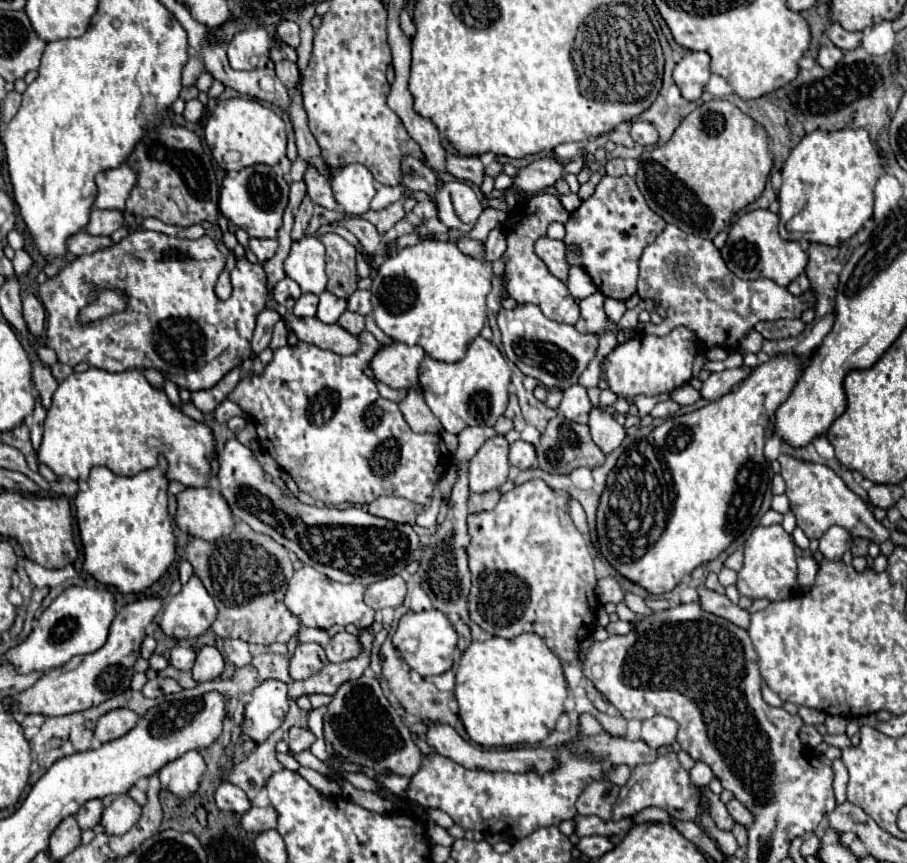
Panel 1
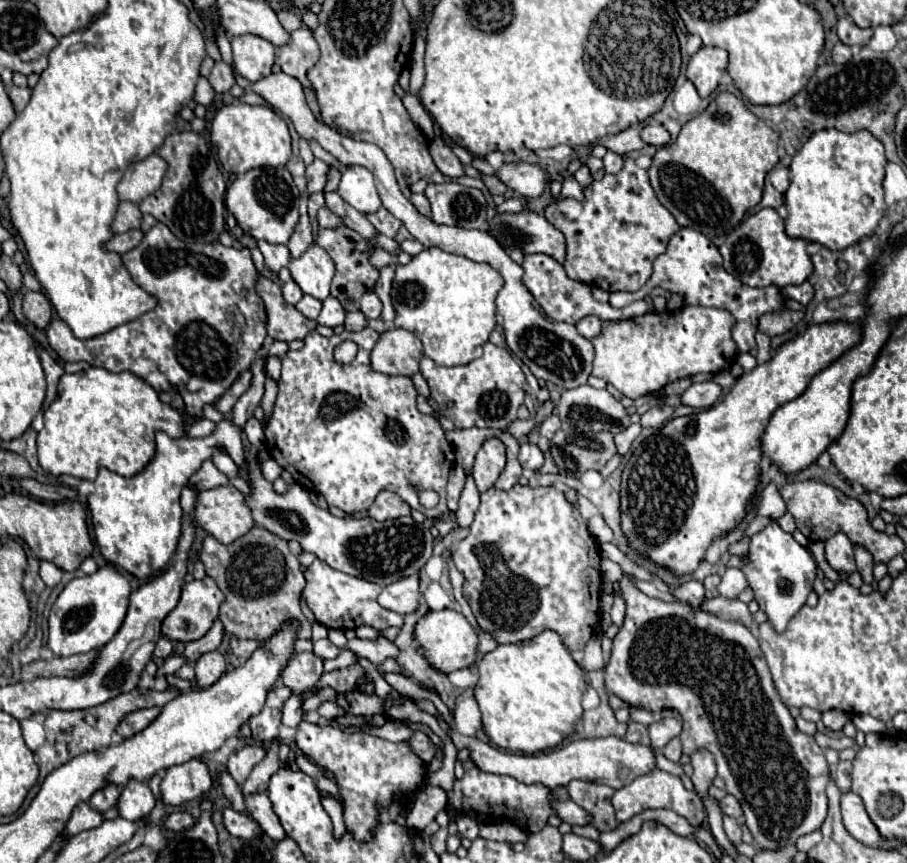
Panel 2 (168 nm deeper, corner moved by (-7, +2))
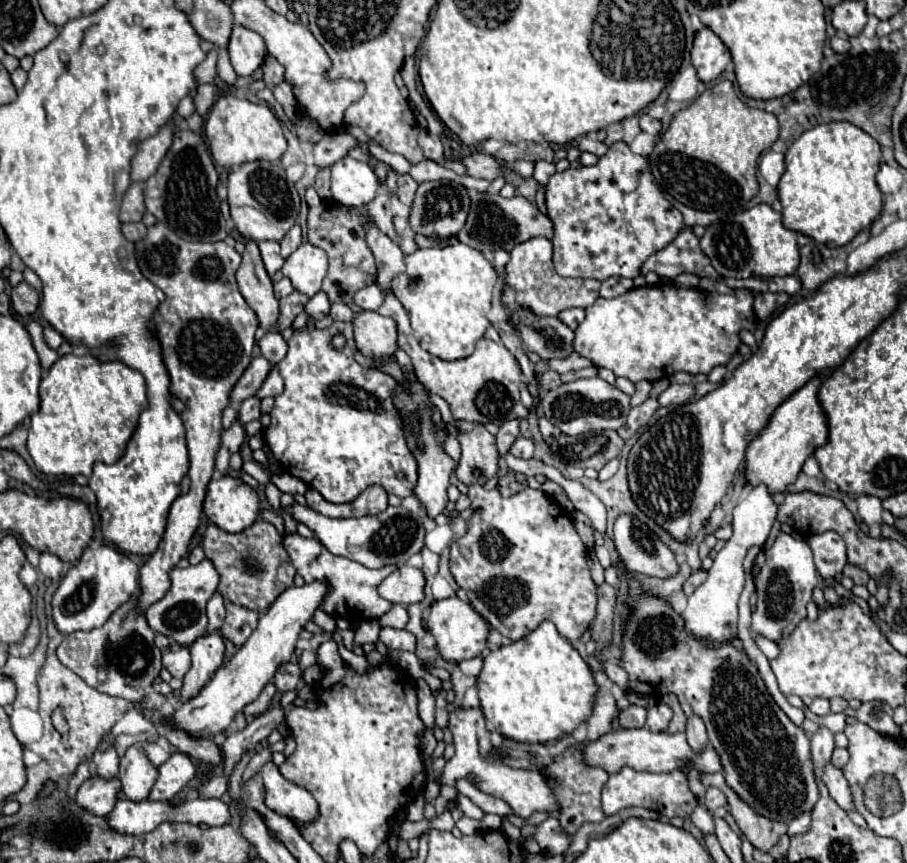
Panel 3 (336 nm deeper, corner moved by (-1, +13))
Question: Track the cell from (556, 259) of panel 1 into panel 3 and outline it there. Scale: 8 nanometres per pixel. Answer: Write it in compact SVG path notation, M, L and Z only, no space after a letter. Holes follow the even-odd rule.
M484 194L484 198L476 198L470 206L470 214L466 220L466 226L462 232L456 234L456 238L462 244L468 244L484 254L490 254L498 248L504 250L512 250L516 244L522 244L530 238L536 236L544 236L548 240L552 240L552 220L542 214L530 200L526 200L524 196L516 194L514 198L502 198L500 194Z

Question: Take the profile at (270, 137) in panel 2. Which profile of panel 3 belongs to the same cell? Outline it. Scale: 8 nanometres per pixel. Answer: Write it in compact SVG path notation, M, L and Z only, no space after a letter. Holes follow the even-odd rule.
M222 96L214 102L206 116L204 132L210 144L210 152L214 162L220 166L238 166L244 162L254 160L280 160L280 156L286 150L286 138L282 134L282 126L274 112L264 106L250 100L242 100L236 96Z

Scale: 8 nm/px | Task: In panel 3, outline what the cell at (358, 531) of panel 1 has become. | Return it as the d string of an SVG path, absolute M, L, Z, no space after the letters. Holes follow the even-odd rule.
M294 502L292 506L284 508L298 524L308 526L316 540L322 542L332 554L350 558L360 562L366 568L382 568L382 566L404 566L410 556L418 554L424 548L424 524L420 512L410 512L402 506L388 506L384 512L376 516L362 516L362 518L328 518L312 510L310 506Z

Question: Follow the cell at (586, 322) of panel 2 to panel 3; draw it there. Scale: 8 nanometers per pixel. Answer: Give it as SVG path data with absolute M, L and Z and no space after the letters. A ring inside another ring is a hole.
M570 308L570 310L562 310L560 314L558 314L558 318L564 322L564 324L568 324L572 330L582 322L582 318L584 318L584 310L582 308Z

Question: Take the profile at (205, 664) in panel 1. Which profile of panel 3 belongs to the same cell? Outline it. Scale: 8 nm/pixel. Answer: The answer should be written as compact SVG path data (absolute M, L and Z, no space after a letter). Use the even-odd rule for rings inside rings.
M218 632L198 638L190 646L192 656L192 668L184 676L182 686L182 700L188 700L200 692L200 688L212 678L212 674L222 666L224 662L224 642Z

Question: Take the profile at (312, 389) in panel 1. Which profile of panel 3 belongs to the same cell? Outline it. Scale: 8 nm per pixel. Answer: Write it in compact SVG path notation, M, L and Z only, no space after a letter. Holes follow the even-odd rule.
M334 322L332 326L322 330L314 324L294 330L292 338L288 340L288 354L280 362L284 392L276 396L274 408L270 412L270 426L264 428L264 440L288 474L318 490L328 502L352 502L372 484L380 484L386 488L388 494L396 494L400 498L414 496L418 462L406 444L402 416L398 414L392 400L392 392L396 390L398 382L382 370L362 368L354 358L356 350L358 348L354 342L352 322ZM338 332L342 332L348 340L346 348L340 352L332 350L328 344L330 338ZM396 472L404 472L406 480L398 480Z

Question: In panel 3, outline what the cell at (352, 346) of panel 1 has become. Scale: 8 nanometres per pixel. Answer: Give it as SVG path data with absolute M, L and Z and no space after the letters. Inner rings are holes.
M246 240L246 250L242 254L242 264L236 272L238 288L250 308L256 312L260 328L274 330L278 324L278 298L274 298L272 280L262 264L258 244L254 240Z

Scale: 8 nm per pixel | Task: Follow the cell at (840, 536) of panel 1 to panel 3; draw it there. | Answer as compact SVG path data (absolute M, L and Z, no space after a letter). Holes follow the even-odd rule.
M834 530L810 536L808 546L814 552L814 564L822 578L834 578L846 566L846 544Z

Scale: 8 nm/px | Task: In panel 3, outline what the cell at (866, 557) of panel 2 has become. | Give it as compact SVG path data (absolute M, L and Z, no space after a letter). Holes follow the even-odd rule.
M844 566L844 576L850 576L854 580L854 584L866 584L870 580L870 576L860 568L860 566Z

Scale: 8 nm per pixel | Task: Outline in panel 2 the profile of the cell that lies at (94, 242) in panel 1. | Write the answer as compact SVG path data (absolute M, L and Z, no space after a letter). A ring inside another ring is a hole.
M134 229L134 231L128 231L128 233L122 233L122 235L114 235L114 239L106 245L108 251L114 251L114 253L126 253L130 249L134 249L140 241L142 241L144 233L140 229Z

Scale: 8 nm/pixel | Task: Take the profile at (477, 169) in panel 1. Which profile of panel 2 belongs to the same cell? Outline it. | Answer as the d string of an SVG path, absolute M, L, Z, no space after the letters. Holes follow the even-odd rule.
M430 143L430 155L434 159L434 165L438 167L438 171L446 177L462 177L464 175L464 169L462 169L462 163L458 161L458 157L444 145L438 145L438 143Z

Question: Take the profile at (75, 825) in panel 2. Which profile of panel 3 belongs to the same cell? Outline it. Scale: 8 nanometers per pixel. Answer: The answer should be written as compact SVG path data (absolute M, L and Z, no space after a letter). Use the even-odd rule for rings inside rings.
M92 776L86 780L76 794L76 804L84 810L90 810L90 814L106 816L114 804L116 804L116 792L120 790L118 778L112 780L102 780L98 776Z

